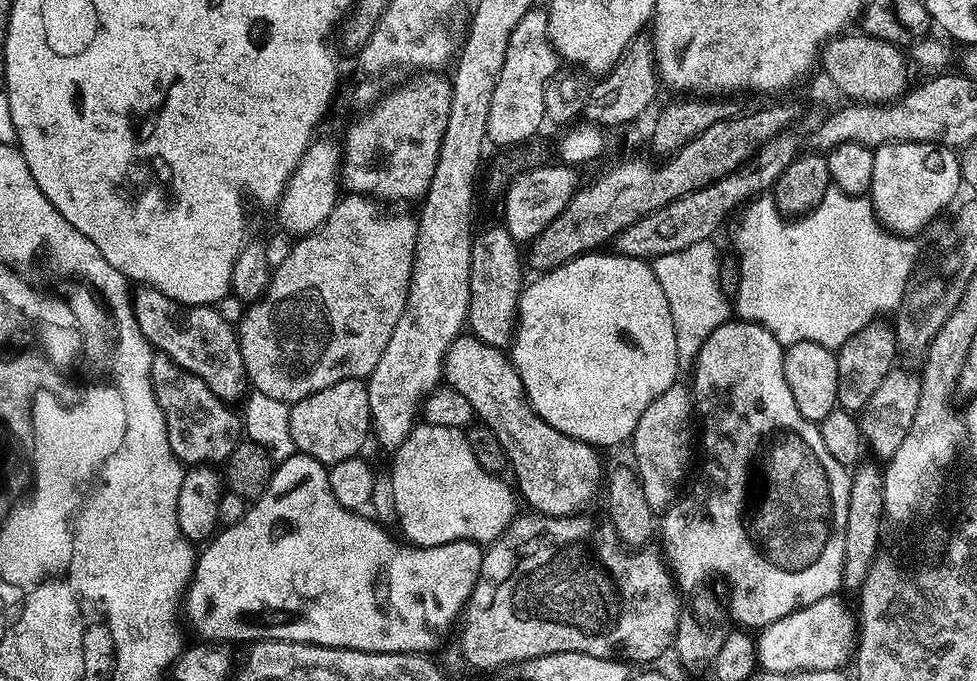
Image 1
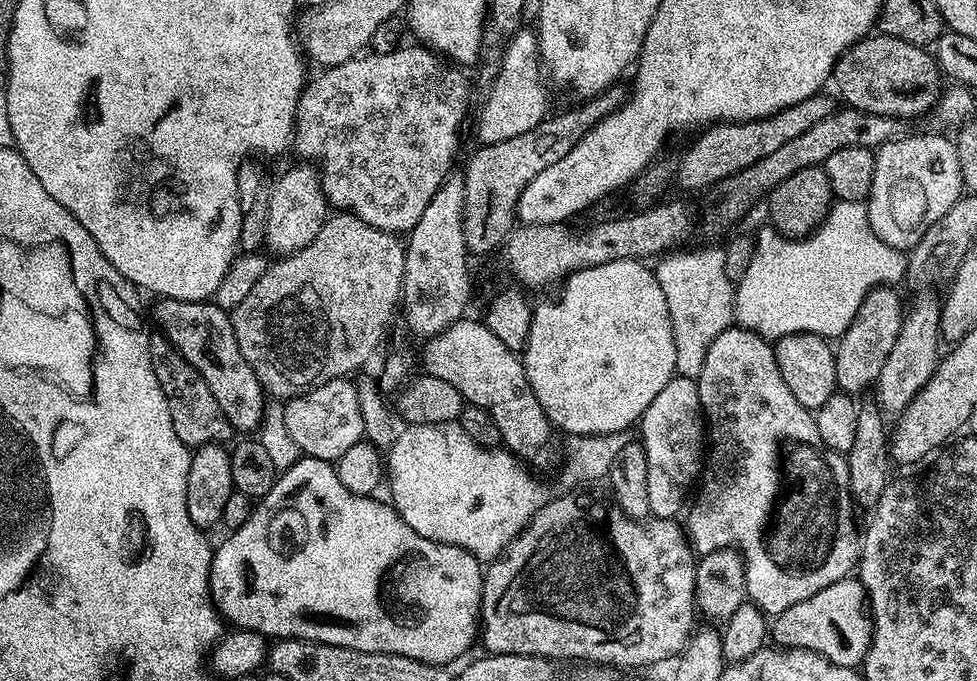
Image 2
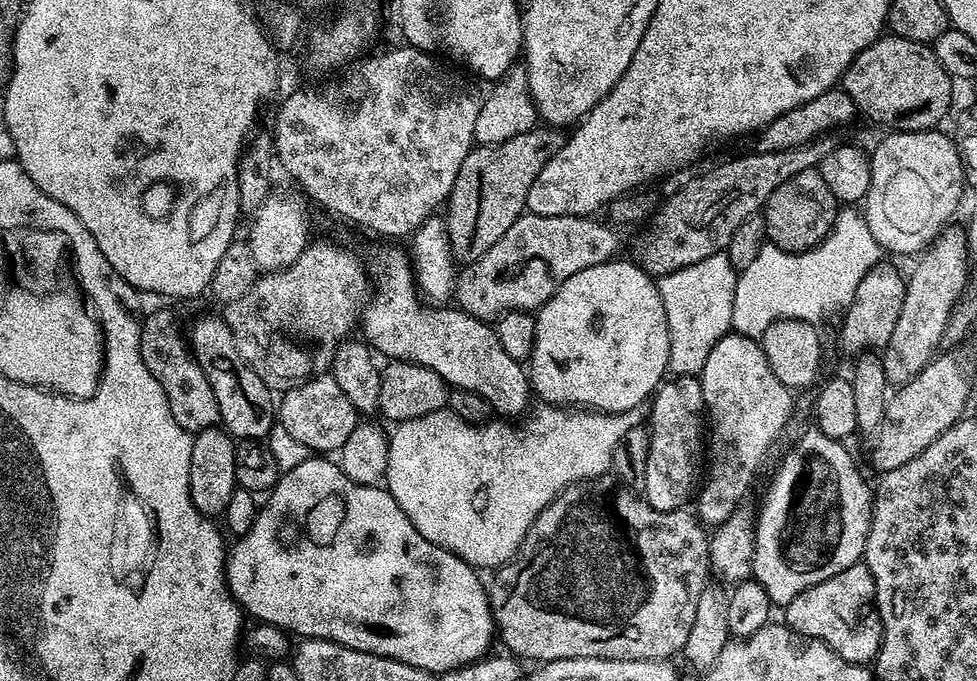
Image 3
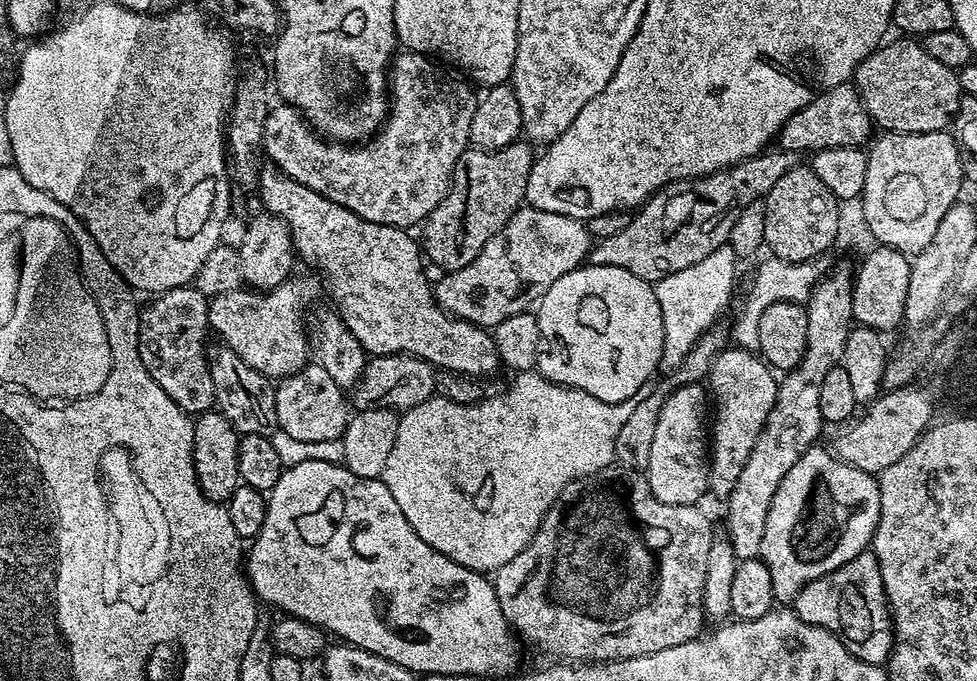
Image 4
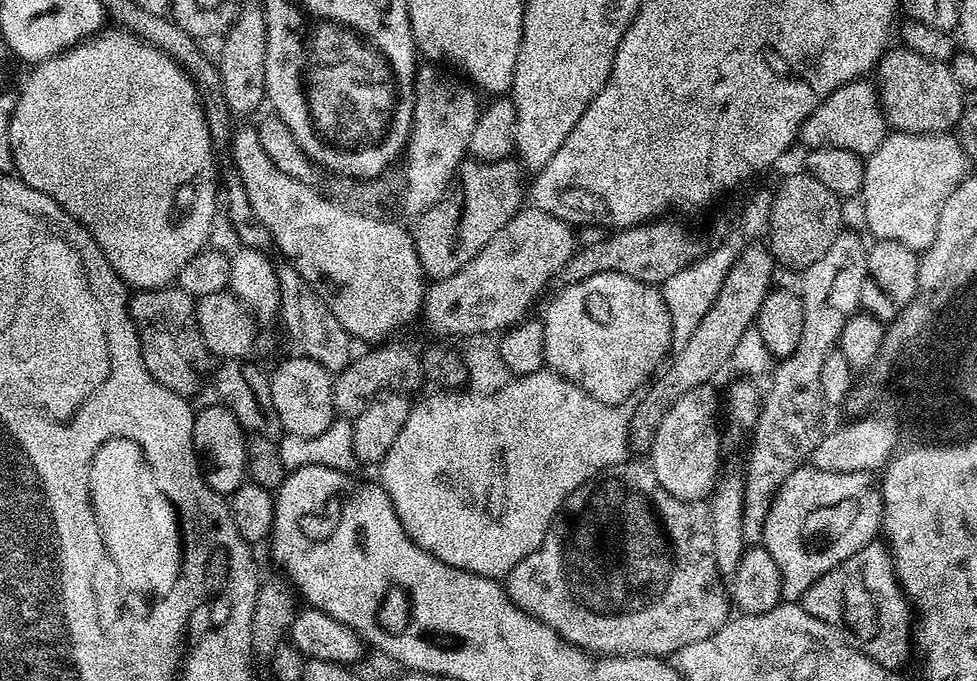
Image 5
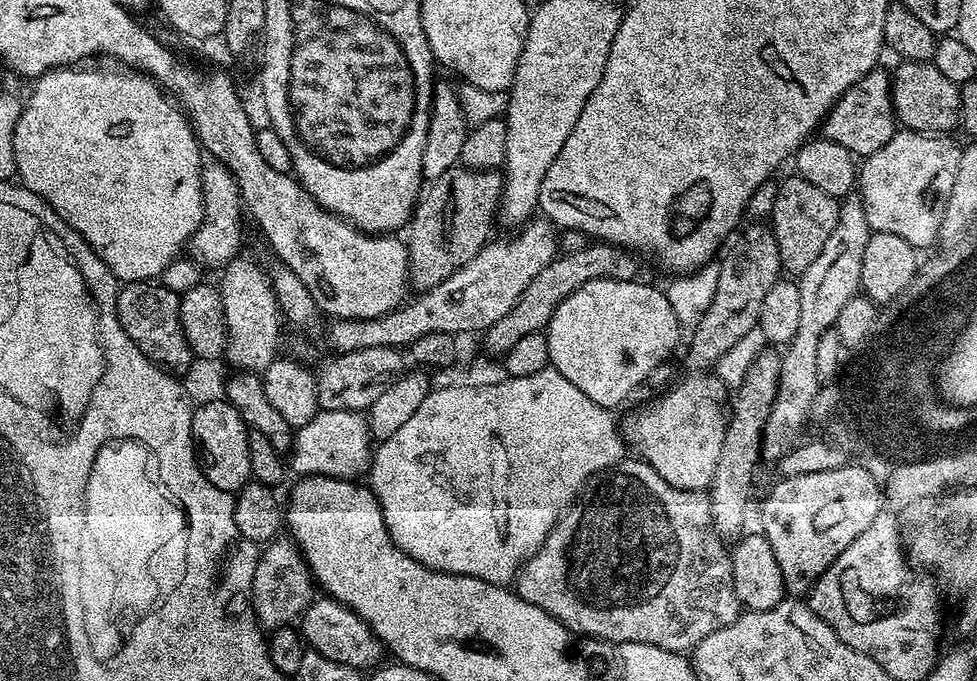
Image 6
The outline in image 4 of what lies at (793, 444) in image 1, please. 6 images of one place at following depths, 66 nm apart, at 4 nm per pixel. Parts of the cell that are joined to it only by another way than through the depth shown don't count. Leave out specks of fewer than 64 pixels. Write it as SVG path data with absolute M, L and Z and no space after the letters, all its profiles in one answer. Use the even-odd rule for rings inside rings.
M725 347L710 373L710 396L714 401L714 423L710 428L710 488L721 498L730 496L732 488L738 482L738 476L742 474L743 466L746 465L759 435L762 434L765 420L776 404L777 377L772 377L773 369L765 364L755 351L752 352L747 352L744 348ZM813 446L802 454L786 474L774 495L773 504L766 517L765 537L762 539L759 559L770 570L776 600L795 601L796 595L810 582L828 576L838 570L850 558L865 551L872 543L872 535L880 521L880 482L873 473L863 472L828 452L821 446Z

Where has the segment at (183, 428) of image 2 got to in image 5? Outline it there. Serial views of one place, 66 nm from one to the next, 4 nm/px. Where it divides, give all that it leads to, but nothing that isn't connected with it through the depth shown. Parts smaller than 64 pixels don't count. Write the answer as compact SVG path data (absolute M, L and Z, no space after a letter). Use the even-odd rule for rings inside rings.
M177 286L136 290L128 301L128 313L140 335L140 352L146 370L166 390L192 398L203 386L210 363L196 321L196 300Z

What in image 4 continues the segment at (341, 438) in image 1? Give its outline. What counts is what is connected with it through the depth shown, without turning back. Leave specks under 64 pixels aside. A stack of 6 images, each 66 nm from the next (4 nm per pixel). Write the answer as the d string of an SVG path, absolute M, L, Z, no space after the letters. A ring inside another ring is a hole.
M317 362L304 365L301 372L285 376L275 385L276 409L278 410L277 429L298 442L326 442L340 440L347 428L350 409L344 401L345 393L339 384L326 374Z

